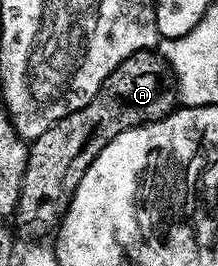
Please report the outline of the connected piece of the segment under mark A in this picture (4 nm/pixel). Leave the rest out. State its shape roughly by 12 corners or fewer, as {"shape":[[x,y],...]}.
{"shape":[[129,55],[30,142],[20,234],[56,228],[121,131],[177,105],[171,66]]}

